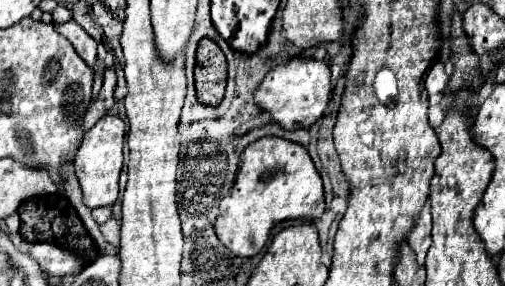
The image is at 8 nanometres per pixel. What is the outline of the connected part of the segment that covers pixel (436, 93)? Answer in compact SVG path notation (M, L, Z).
M435 63L425 77L425 89L429 93L429 105L437 105L441 101L447 83L449 83L449 75L445 73L445 65Z

